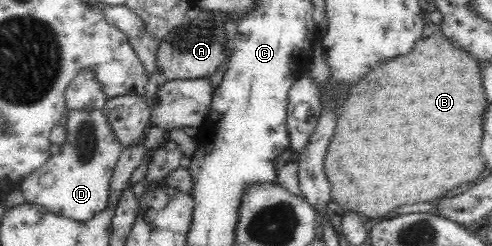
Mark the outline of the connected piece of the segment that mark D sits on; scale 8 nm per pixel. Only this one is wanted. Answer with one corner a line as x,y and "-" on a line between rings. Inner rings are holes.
98,108
92,110
74,109
68,111
67,114
65,140
60,146
60,151
51,155
49,160
35,172
29,174
28,177
24,177
17,189
20,189
20,192
24,194
28,203
41,205
49,212
84,223
106,209
111,177
123,147
116,139
115,133
108,124
102,110

